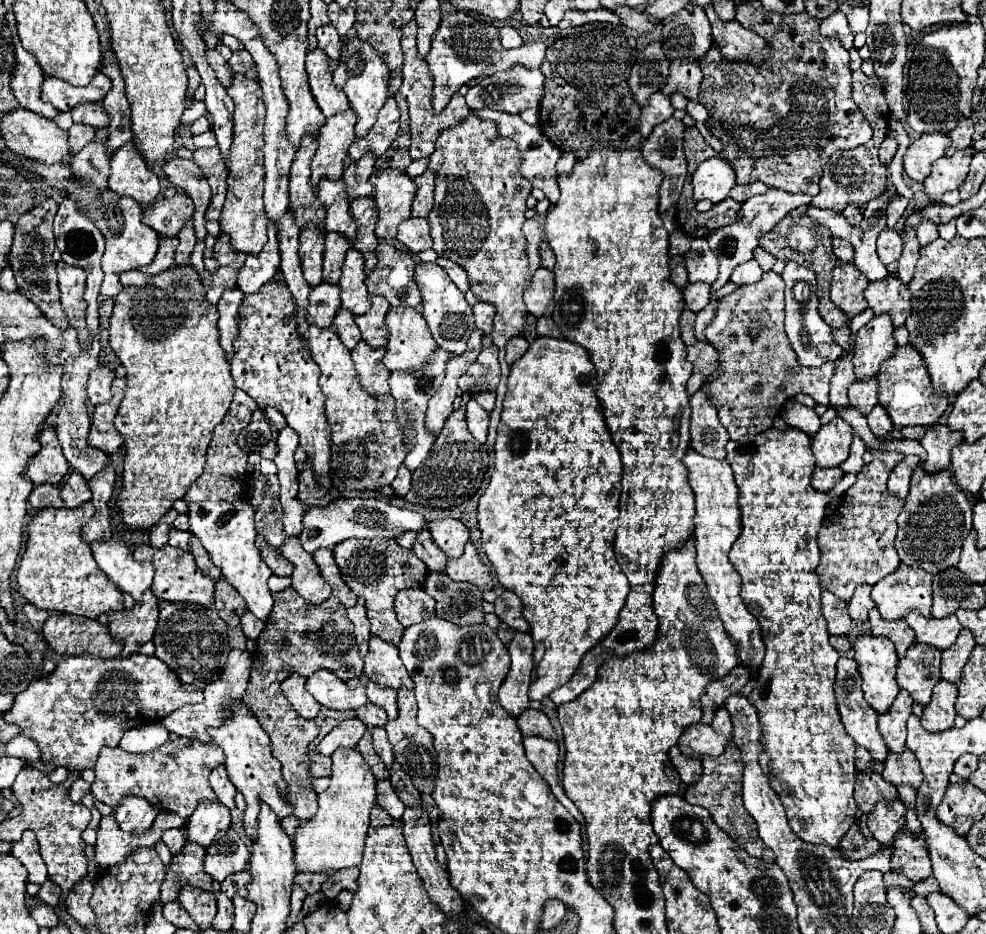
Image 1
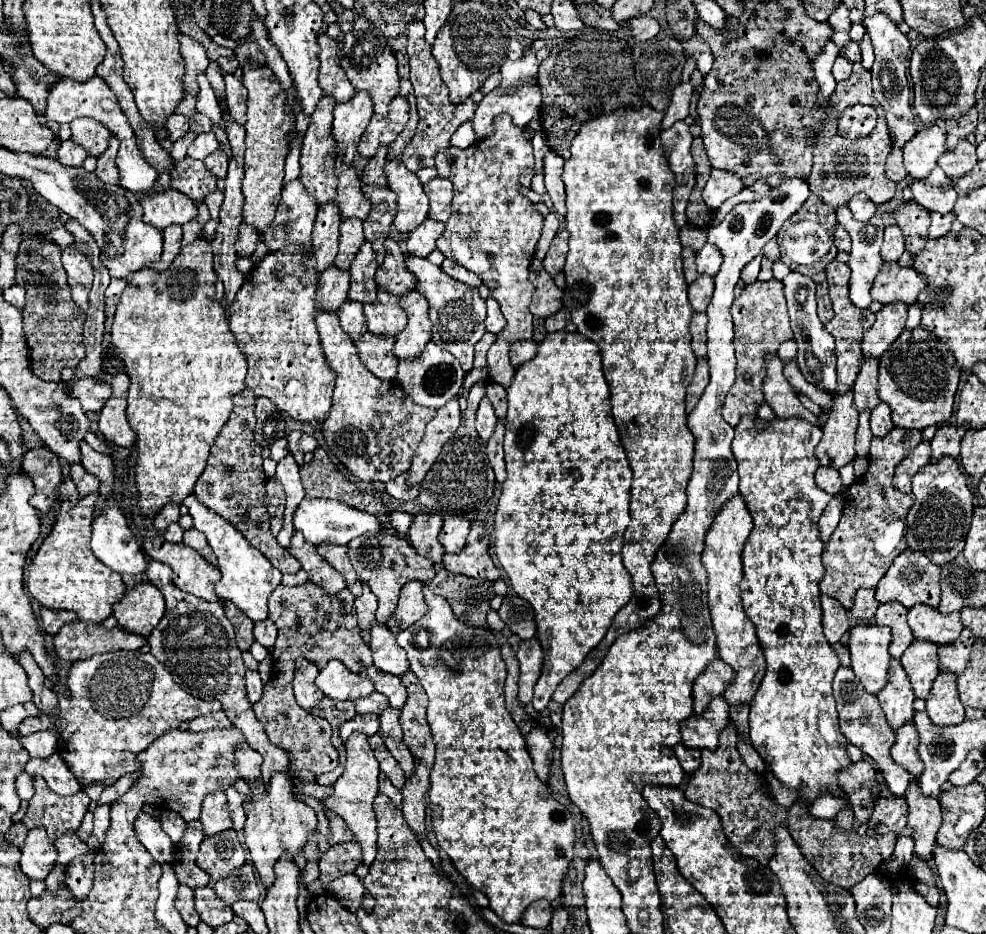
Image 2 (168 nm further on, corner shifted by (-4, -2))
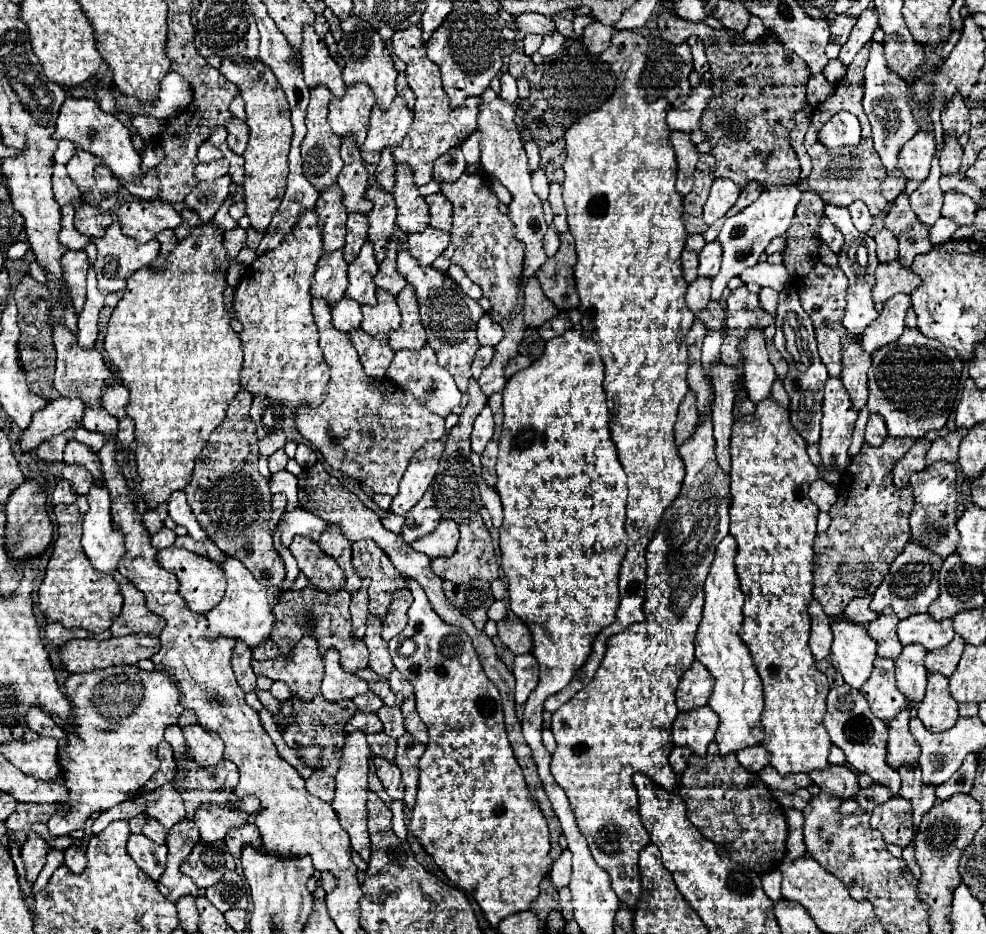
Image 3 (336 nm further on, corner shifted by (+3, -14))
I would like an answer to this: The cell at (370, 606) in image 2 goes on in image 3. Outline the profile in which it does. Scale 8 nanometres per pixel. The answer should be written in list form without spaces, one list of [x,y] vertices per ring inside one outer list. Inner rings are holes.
[[[363,580],[365,584],[361,586],[361,590],[357,590],[355,594],[351,594],[351,618],[353,618],[353,634],[357,638],[363,638],[365,634],[365,622],[367,622],[367,604],[369,604],[369,598],[367,598],[367,584],[369,580]]]

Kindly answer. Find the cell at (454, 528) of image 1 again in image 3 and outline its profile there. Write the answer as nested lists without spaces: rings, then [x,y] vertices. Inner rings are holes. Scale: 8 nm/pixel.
[[[441,520],[439,526],[429,536],[415,540],[411,546],[417,552],[427,554],[429,558],[439,558],[439,556],[451,556],[457,548],[457,542],[459,542],[457,524],[453,520]]]

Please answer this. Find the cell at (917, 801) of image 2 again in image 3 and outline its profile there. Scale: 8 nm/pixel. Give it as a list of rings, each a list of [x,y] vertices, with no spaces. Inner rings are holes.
[[[919,766],[899,768],[897,772],[901,776],[899,794],[913,804],[913,822],[915,822],[915,830],[917,830],[923,814],[927,814],[933,808],[935,800],[937,800],[935,798],[935,786],[933,784],[925,784],[921,780],[921,768]]]

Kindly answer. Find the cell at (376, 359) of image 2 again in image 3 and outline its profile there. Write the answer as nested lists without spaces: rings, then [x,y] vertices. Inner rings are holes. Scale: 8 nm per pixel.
[[[361,328],[353,330],[351,342],[359,352],[359,360],[369,376],[383,378],[387,374],[387,368],[395,356],[395,352],[389,348],[387,336],[369,336]]]

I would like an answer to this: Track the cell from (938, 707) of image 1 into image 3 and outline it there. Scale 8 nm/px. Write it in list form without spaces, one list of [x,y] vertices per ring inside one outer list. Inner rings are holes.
[[[927,674],[925,698],[917,704],[917,718],[929,732],[943,732],[955,726],[957,702],[949,692],[949,678],[941,674]]]

